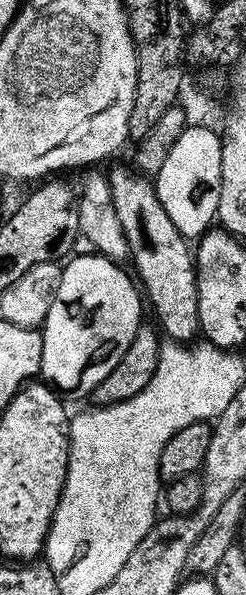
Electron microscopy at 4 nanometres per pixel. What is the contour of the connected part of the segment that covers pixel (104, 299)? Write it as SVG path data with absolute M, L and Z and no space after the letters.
M74 254L68 260L70 263L62 266L59 289L41 331L41 375L62 396L70 395L73 399L92 396L99 381L119 365L123 353L135 341L135 333L143 326L143 295L138 284L132 278L129 280L123 266L114 260L90 254Z

